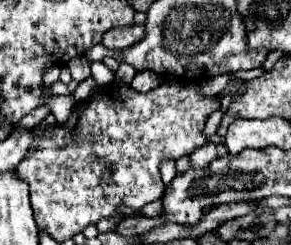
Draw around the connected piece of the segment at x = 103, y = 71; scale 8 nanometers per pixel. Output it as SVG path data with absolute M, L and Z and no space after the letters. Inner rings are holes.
M92 61L90 68L98 86L104 87L114 80L114 73L102 61Z

